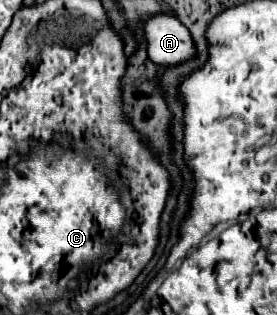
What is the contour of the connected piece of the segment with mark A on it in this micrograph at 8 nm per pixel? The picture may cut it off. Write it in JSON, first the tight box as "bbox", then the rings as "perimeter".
{"bbox":[144,16,196,66],"perimeter":[[[154,16],[144,24],[148,56],[158,66],[178,66],[196,58],[196,44],[190,30],[174,16]]]}

